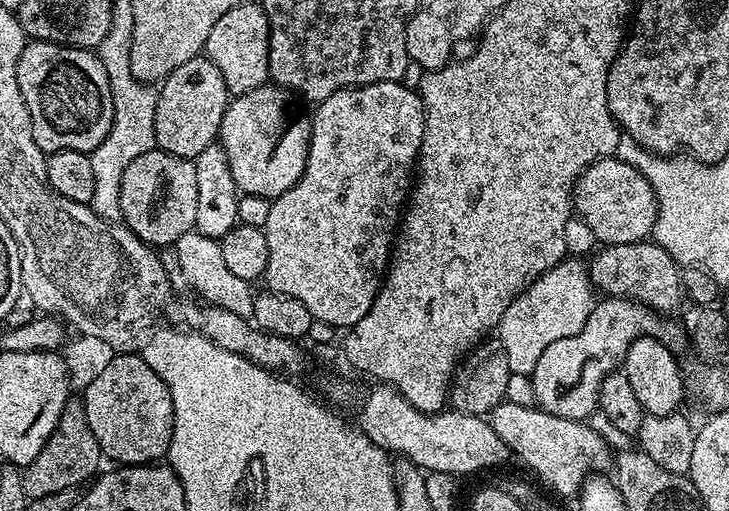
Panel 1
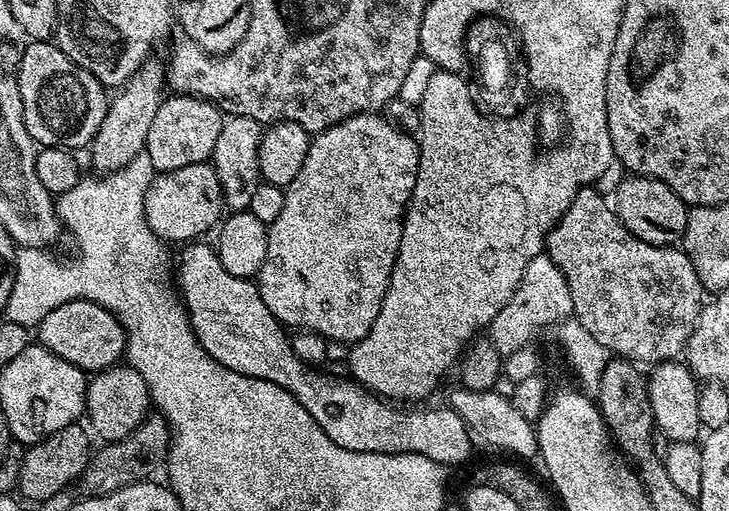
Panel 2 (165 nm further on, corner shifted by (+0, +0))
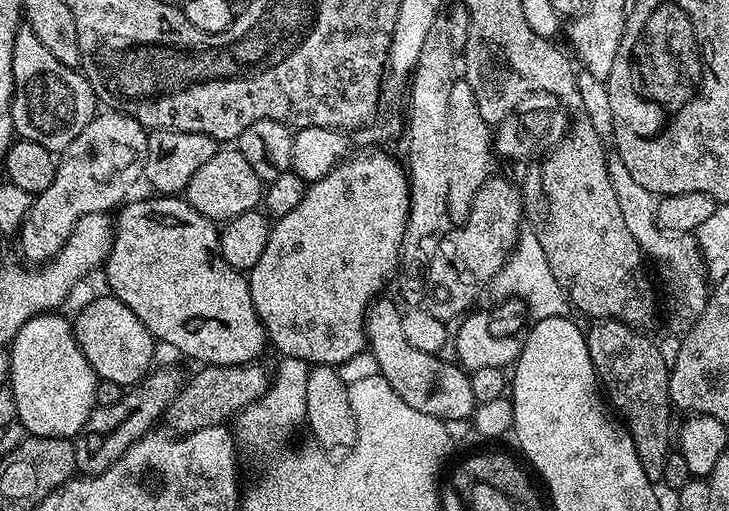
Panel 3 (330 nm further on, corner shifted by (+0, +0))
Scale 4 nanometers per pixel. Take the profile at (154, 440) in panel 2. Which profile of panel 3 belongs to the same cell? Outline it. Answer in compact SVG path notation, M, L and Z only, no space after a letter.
M263 363L239 364L238 366L218 367L205 365L183 385L180 393L170 402L166 421L173 433L197 432L207 428L218 428L240 415L246 406L258 402L266 394L270 383L270 372L263 368Z

